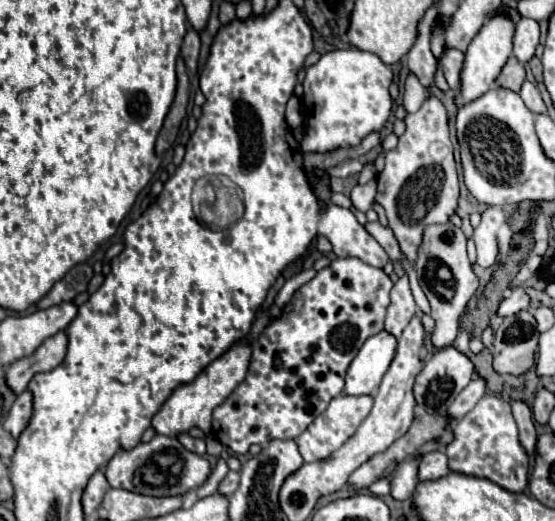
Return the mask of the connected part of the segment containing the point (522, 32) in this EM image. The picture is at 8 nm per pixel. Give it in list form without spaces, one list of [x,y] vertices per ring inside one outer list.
[[[521,18],[517,22],[517,28],[515,28],[515,36],[513,36],[513,54],[517,56],[517,60],[521,64],[527,64],[533,56],[535,56],[535,48],[539,46],[539,22],[533,20],[533,18]]]

